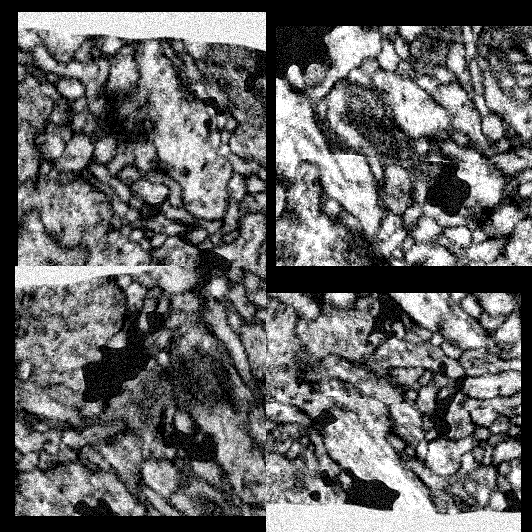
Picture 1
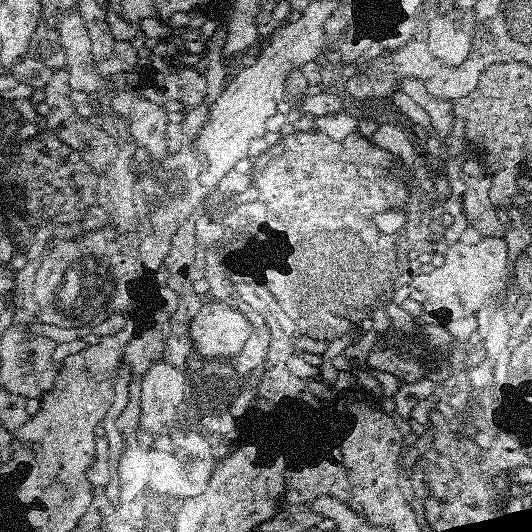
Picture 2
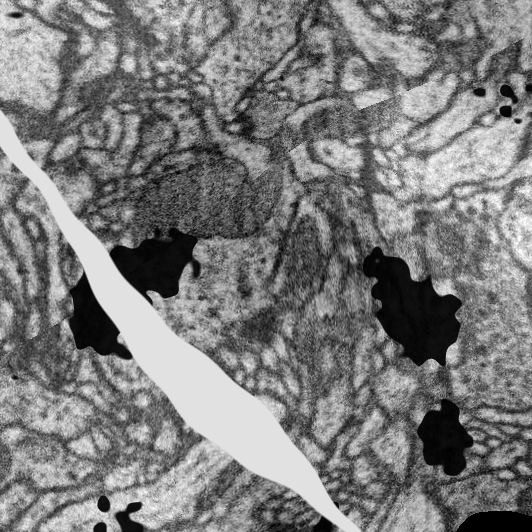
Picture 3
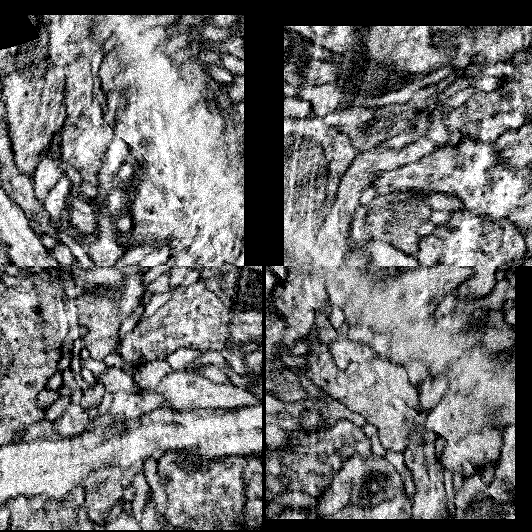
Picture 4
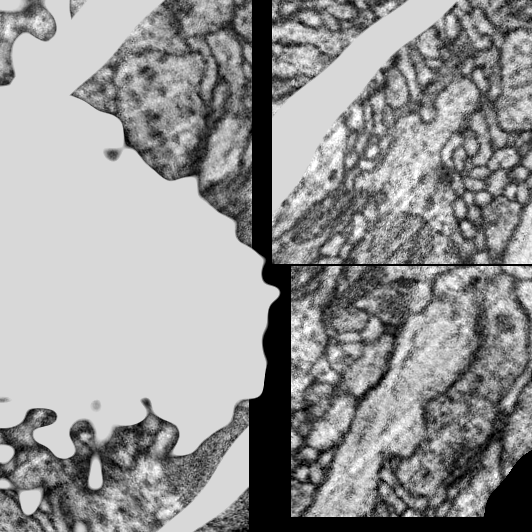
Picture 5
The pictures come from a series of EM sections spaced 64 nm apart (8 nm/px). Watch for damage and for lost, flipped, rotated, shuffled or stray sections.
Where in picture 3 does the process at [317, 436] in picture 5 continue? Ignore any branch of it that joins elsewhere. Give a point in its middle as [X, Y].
[391, 444]

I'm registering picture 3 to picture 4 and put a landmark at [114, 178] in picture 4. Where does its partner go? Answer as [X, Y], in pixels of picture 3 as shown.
[107, 400]

